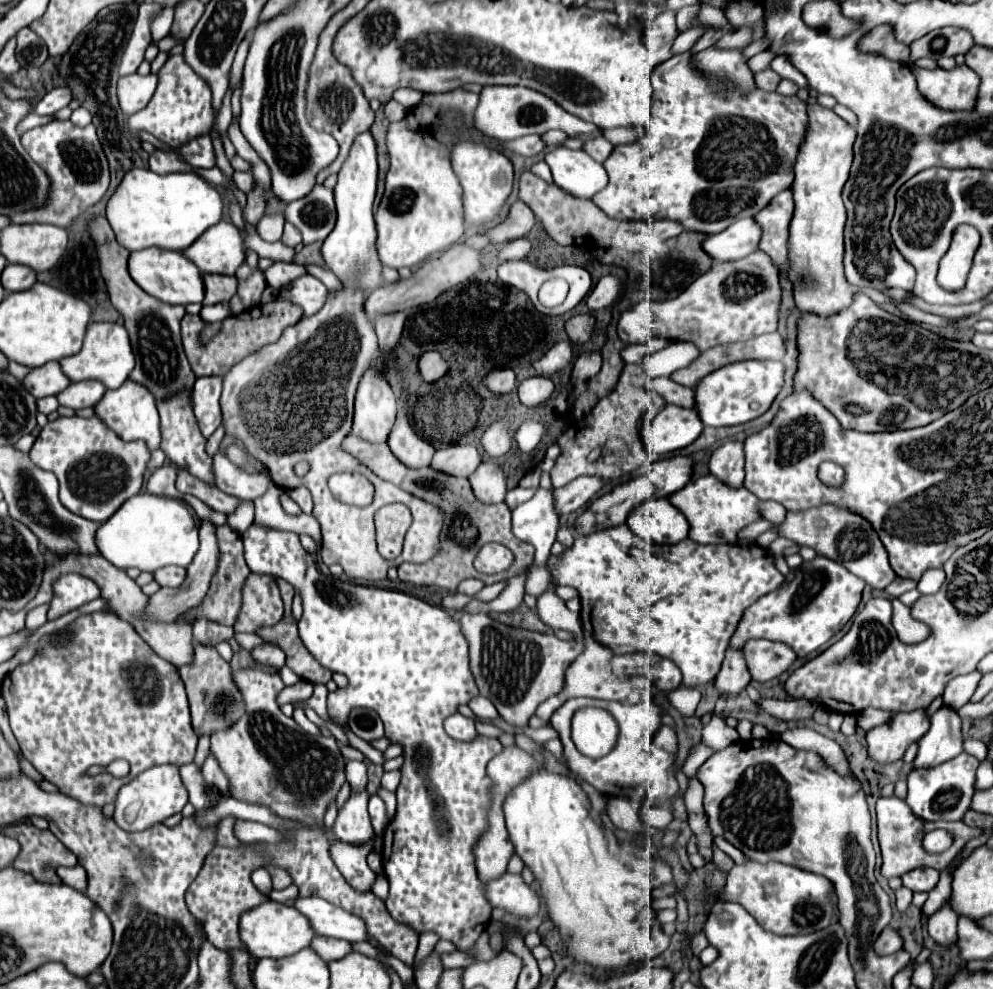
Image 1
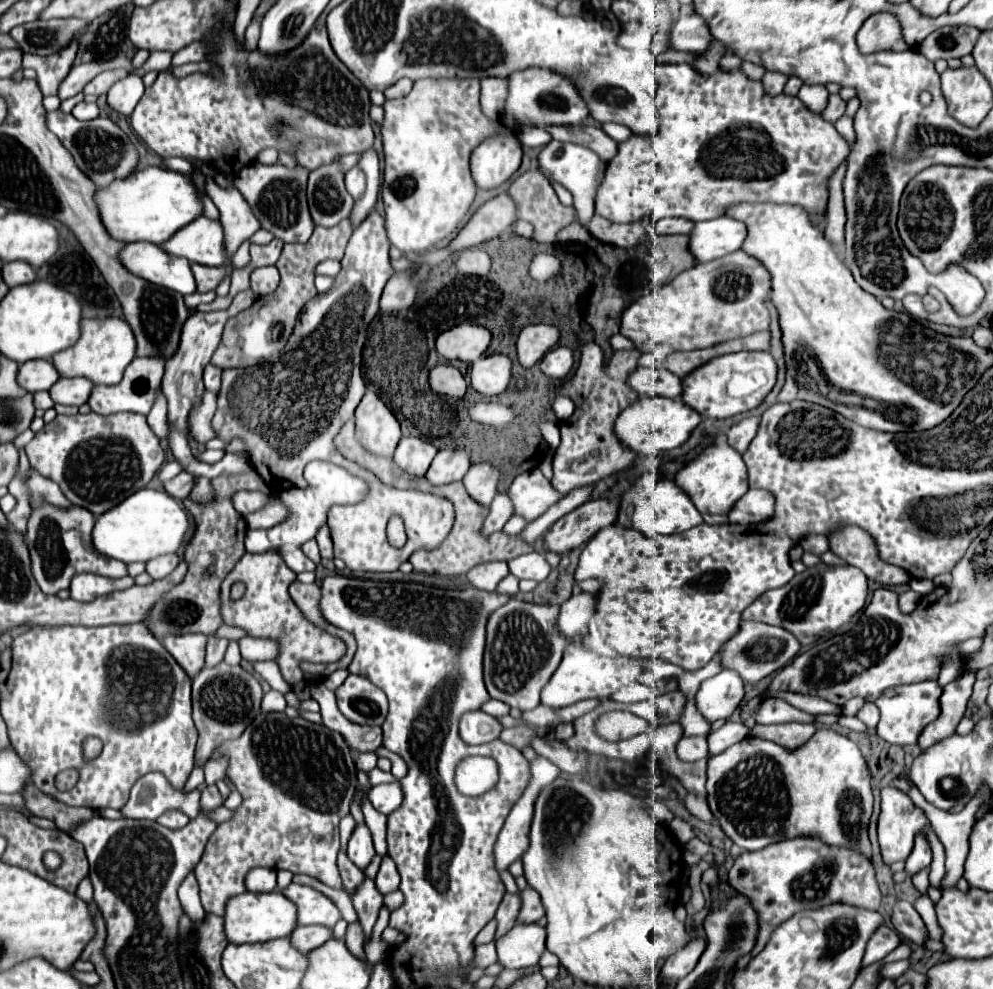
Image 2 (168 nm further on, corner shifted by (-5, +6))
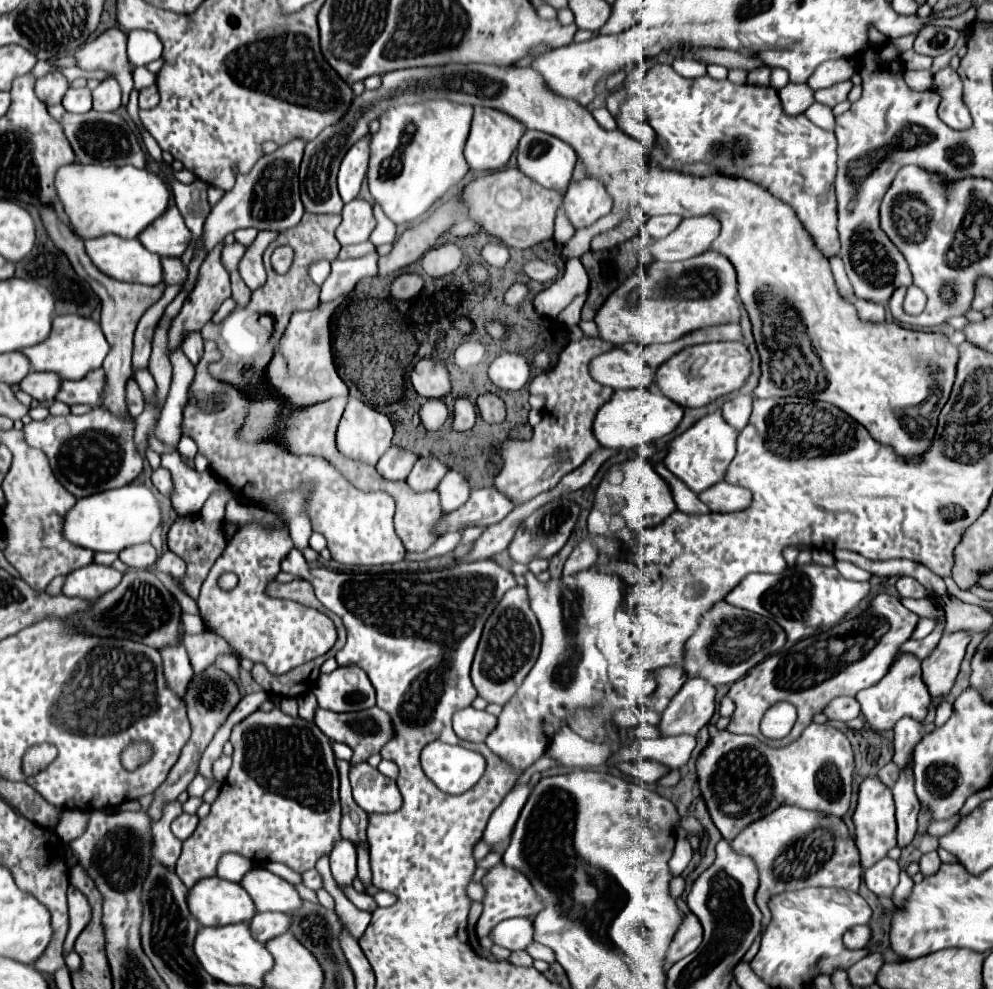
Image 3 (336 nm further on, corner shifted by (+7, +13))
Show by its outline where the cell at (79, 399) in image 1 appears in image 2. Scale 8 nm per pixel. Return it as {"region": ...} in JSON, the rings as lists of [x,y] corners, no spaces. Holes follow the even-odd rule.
{"region":[[[76,377],[76,379],[58,381],[56,385],[52,385],[52,389],[48,393],[54,399],[54,403],[80,407],[82,403],[86,403],[90,399],[92,389],[94,389],[94,383],[90,383],[84,377]]]}

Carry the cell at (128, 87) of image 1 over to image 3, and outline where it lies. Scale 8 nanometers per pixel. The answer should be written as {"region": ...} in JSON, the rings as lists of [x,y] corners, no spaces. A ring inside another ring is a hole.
{"region":[[[106,78],[94,92],[94,110],[100,110],[100,112],[116,112],[120,108],[120,86],[114,78]]]}

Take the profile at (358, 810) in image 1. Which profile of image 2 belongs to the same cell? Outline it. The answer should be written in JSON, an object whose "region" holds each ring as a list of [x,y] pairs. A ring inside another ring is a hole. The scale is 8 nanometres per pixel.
{"region":[[[358,823],[350,835],[348,841],[348,857],[352,863],[360,869],[366,869],[370,859],[374,857],[374,847],[372,847],[372,833],[366,823]]]}

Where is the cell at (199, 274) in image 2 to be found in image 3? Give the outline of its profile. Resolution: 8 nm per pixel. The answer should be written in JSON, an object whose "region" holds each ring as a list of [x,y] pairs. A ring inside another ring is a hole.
{"region":[[[162,258],[162,272],[164,272],[164,284],[178,284],[186,282],[188,272],[184,270],[180,258]]]}

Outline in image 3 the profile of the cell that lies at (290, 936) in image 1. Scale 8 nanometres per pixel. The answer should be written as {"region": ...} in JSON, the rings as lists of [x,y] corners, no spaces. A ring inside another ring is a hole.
{"region":[[[218,876],[198,880],[188,890],[186,900],[190,906],[190,914],[202,926],[248,922],[256,912],[254,902],[240,884],[222,880]]]}

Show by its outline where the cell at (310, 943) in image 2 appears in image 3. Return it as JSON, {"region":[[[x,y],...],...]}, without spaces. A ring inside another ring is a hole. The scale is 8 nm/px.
{"region":[[[258,912],[254,914],[254,920],[250,920],[248,924],[254,938],[258,938],[258,942],[264,944],[290,928],[290,916],[282,912]]]}

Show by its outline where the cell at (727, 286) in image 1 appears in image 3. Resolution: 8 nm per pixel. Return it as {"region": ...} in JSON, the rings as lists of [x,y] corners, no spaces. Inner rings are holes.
{"region":[[[708,250],[684,262],[652,262],[650,266],[638,266],[636,272],[604,300],[594,322],[600,340],[622,346],[626,342],[672,342],[692,330],[738,322],[738,318],[740,302],[736,300],[734,266],[722,254]]]}

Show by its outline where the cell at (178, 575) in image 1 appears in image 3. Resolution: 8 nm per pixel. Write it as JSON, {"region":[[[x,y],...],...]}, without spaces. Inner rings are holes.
{"region":[[[134,544],[128,546],[118,554],[118,558],[128,566],[128,568],[148,568],[156,560],[156,550],[152,544]]]}

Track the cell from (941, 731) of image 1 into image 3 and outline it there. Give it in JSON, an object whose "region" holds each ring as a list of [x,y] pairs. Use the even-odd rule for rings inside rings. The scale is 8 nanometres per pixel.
{"region":[[[960,630],[942,634],[930,656],[922,660],[922,678],[932,696],[946,696],[954,686],[970,634]]]}

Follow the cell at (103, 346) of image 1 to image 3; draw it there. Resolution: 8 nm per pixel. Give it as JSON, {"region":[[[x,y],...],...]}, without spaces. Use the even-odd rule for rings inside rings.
{"region":[[[78,314],[54,316],[50,336],[42,344],[36,344],[36,346],[22,350],[22,354],[26,354],[26,358],[32,364],[32,370],[54,372],[64,380],[80,380],[90,370],[100,368],[108,352],[110,352],[110,346],[106,342],[98,322],[92,318],[82,318]]]}

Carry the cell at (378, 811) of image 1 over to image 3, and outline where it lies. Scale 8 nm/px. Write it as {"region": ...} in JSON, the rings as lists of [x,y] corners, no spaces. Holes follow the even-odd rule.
{"region":[[[368,762],[350,764],[350,784],[356,804],[368,814],[396,812],[402,806],[396,782],[368,766]]]}

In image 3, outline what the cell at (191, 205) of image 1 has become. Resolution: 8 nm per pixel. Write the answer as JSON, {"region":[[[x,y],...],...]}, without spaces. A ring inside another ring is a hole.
{"region":[[[72,162],[70,166],[58,168],[54,186],[72,230],[82,240],[104,234],[136,238],[166,210],[170,200],[170,190],[162,176],[134,166],[82,166],[80,162]]]}

